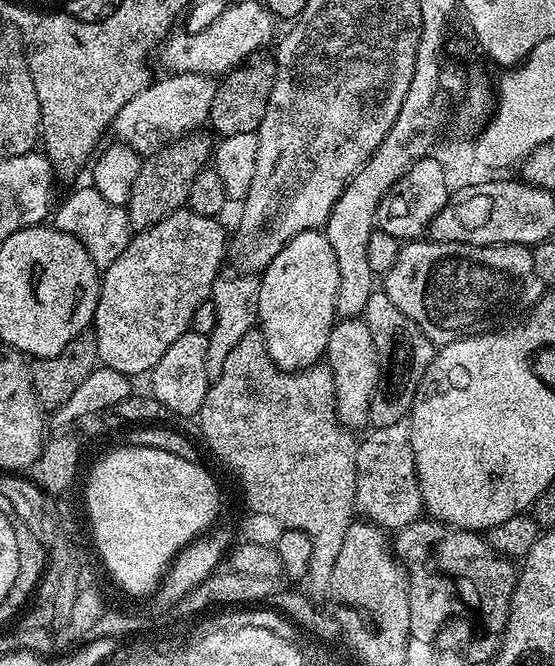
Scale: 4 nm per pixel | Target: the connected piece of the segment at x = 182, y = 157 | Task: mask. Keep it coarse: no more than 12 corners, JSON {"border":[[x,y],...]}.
{"border":[[197,130],[141,163],[126,205],[133,233],[187,205],[214,152]]}

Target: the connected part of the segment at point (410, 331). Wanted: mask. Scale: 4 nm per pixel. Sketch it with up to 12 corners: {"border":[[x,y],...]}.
{"border":[[372,291],[362,319],[378,358],[372,428],[411,413],[438,348]]}

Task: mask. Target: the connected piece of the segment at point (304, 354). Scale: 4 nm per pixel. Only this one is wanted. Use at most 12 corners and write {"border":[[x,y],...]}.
{"border":[[303,232],[259,277],[258,331],[283,372],[328,351],[338,262]]}

